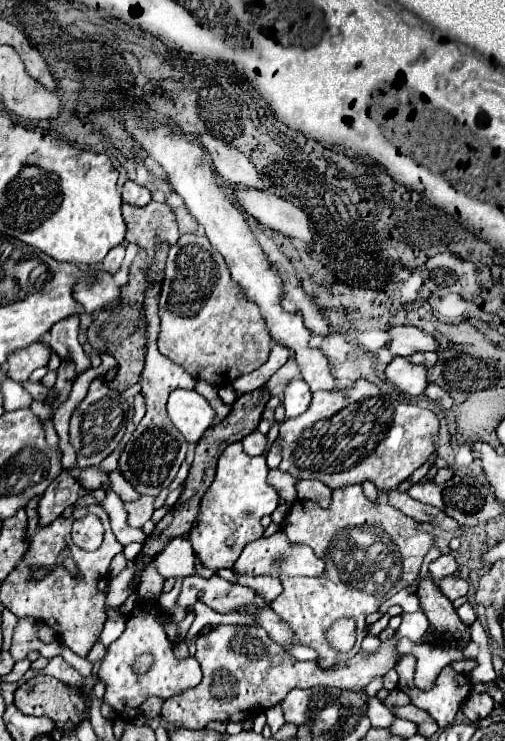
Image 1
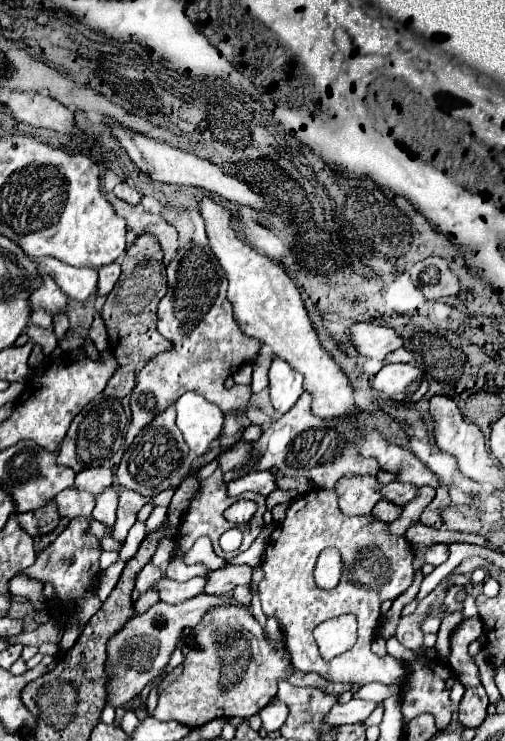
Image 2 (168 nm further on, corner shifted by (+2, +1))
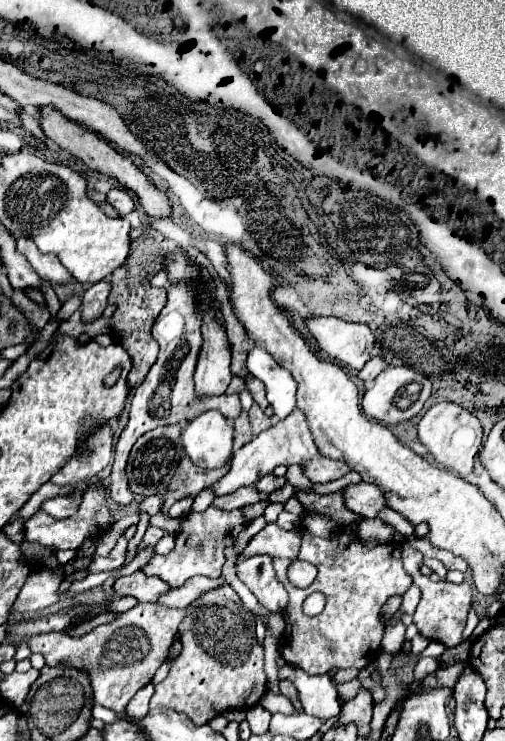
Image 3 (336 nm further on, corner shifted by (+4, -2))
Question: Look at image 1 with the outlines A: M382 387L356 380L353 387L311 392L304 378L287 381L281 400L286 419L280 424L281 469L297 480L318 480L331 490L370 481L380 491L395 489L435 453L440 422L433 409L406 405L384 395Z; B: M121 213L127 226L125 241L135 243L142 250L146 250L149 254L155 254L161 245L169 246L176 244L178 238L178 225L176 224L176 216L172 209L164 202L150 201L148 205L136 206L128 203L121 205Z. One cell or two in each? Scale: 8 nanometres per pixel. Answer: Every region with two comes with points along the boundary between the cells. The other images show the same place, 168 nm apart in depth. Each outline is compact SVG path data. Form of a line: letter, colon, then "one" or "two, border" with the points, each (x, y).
A: two, border (312, 392), (307, 408), (296, 416), (286, 418)
B: one

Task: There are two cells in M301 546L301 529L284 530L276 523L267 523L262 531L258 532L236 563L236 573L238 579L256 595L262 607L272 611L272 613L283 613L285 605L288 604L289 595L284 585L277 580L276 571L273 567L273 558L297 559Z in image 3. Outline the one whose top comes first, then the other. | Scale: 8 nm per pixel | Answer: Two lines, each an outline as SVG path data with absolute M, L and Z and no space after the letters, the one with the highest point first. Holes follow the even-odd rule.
M267 523L258 532L240 556L237 562L254 555L270 555L273 558L297 559L301 546L301 529L284 530L276 523Z
M254 555L236 563L238 579L256 595L262 607L272 613L283 613L289 595L277 580L270 555Z

